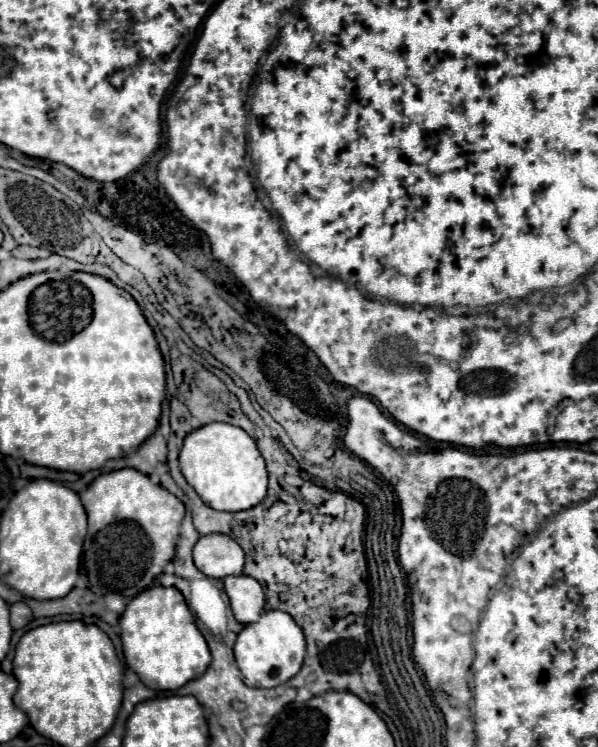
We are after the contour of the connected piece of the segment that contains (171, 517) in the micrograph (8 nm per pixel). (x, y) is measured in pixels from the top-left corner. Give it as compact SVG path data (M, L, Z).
M122 468L108 474L98 476L82 494L80 500L88 514L88 534L84 540L84 568L88 572L90 586L96 594L122 594L126 598L134 598L142 590L146 590L156 576L162 574L164 566L174 556L174 540L180 530L180 522L184 518L184 504L170 494L160 484L154 484L146 474L136 468Z

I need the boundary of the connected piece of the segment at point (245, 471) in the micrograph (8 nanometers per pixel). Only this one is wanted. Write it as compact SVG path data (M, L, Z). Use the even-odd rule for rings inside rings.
M212 422L192 430L180 450L180 470L198 496L214 510L240 512L256 506L266 496L268 470L254 442L242 428Z

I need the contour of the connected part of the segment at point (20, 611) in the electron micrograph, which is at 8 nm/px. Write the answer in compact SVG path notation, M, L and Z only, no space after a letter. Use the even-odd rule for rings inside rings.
M16 602L10 606L10 622L12 622L12 628L22 628L26 626L28 622L32 620L32 610L30 606L26 606L24 602Z

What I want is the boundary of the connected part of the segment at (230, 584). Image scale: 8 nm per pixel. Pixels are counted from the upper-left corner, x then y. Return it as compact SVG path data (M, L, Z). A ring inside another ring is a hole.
M246 574L226 576L224 590L230 598L230 606L232 606L232 612L238 622L252 624L260 618L266 600L264 600L262 586L254 578L250 578Z

